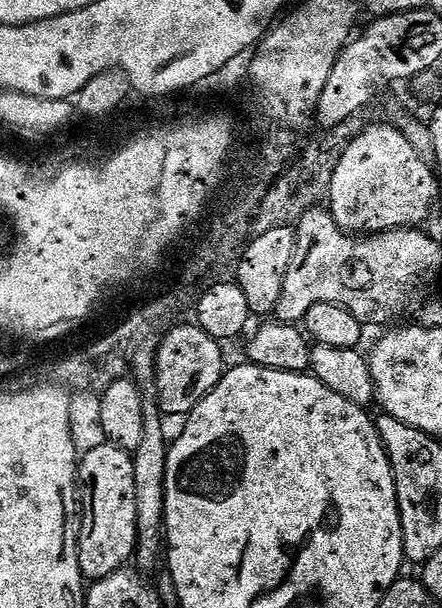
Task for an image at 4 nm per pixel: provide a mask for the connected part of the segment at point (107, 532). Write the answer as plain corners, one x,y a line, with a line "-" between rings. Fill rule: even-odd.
102,443
84,453
78,465
83,507
78,538
79,564
82,577
89,582
124,569
137,549
138,494
133,454
113,443

